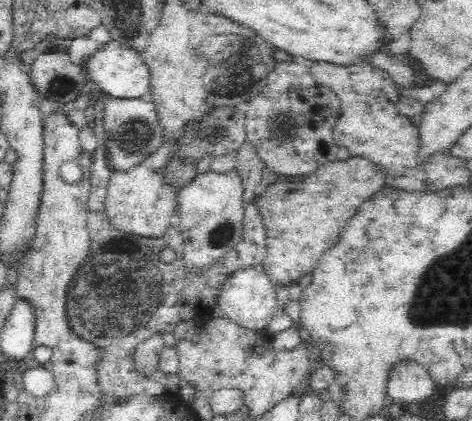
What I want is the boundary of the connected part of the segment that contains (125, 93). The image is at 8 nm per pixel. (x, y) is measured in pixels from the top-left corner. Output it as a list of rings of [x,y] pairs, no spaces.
[[[111,39],[108,43],[100,44],[88,61],[85,62],[87,80],[91,80],[100,88],[102,94],[114,98],[147,98],[148,95],[148,67],[144,64],[141,55],[132,49],[123,47],[120,42]]]

